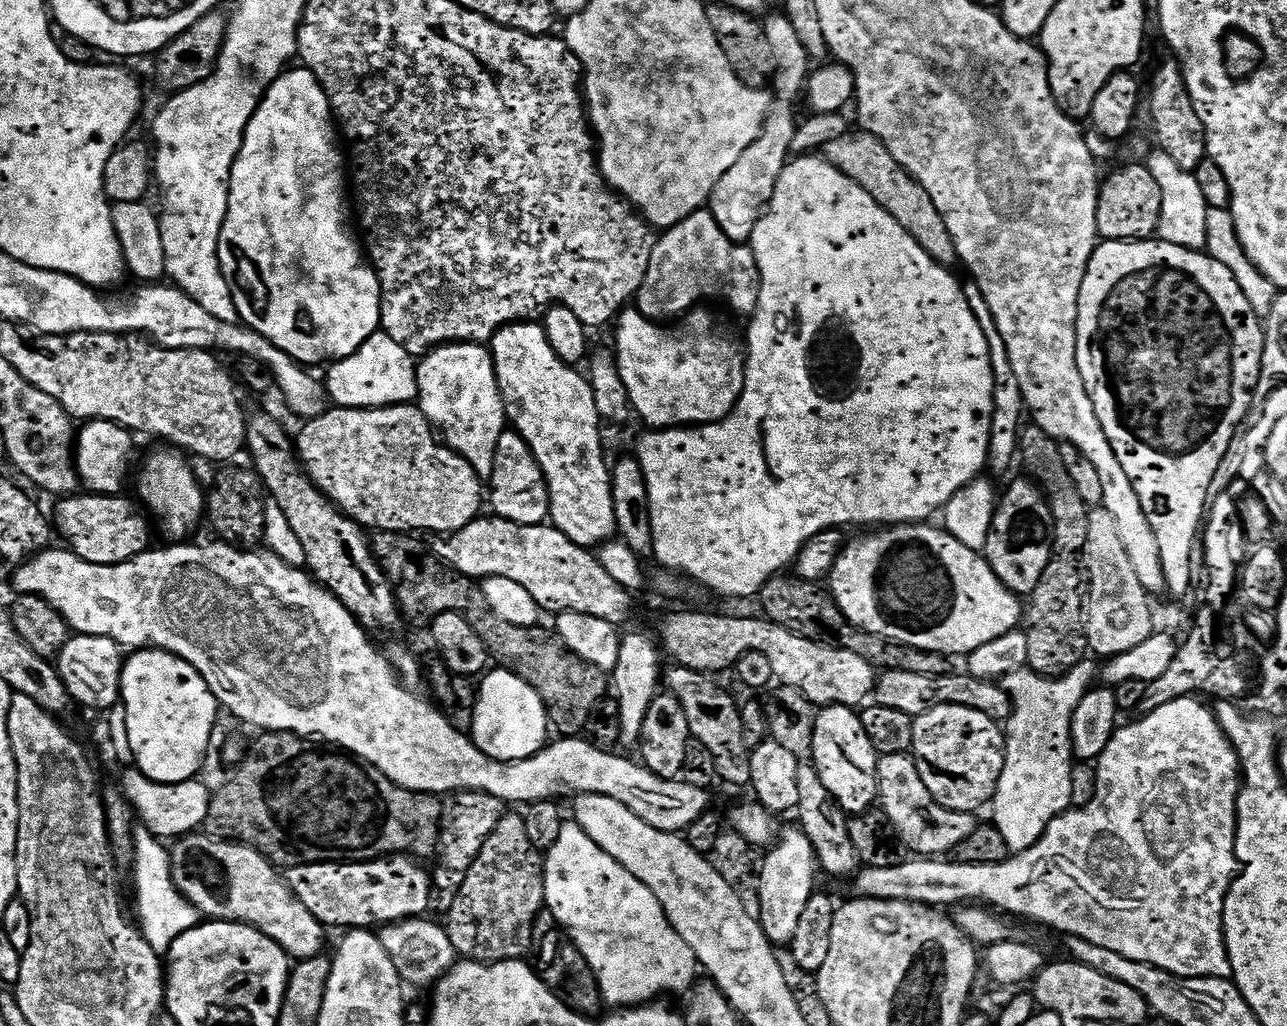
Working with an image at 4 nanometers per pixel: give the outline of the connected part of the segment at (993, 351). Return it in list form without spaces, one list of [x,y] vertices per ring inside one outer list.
[[[973,280],[963,283],[963,293],[966,294],[966,302],[970,305],[970,310],[978,319],[978,324],[982,328],[982,334],[986,334],[986,342],[990,346],[990,366],[994,374],[994,414],[992,415],[992,425],[990,426],[990,446],[988,447],[988,464],[996,472],[1004,472],[1015,461],[1018,456],[1018,445],[1022,423],[1020,415],[1025,415],[1024,399],[1022,398],[1022,386],[1018,382],[1018,377],[1014,374],[1014,366],[1010,366],[1010,354],[1006,354],[1006,342],[1002,342],[1002,334],[998,334],[998,326],[994,322],[994,316],[990,313],[989,306],[982,296],[980,288]]]

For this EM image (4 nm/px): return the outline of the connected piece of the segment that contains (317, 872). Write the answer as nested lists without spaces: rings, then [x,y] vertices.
[[[407,854],[359,862],[299,864],[287,869],[290,890],[314,914],[325,929],[368,930],[373,926],[397,924],[400,920],[423,917],[434,904],[434,889],[429,869]]]

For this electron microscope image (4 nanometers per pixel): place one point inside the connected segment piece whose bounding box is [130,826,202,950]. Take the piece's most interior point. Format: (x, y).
(165, 914)

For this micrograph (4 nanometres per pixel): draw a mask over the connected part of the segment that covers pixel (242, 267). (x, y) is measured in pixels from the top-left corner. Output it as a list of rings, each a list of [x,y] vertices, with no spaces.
[[[292,66],[281,72],[280,77],[266,90],[246,126],[244,145],[240,148],[230,174],[226,218],[219,234],[219,266],[227,285],[230,286],[231,296],[234,298],[241,321],[262,334],[271,344],[278,346],[278,350],[282,350],[287,356],[305,366],[324,363],[327,365],[329,362],[345,360],[347,356],[358,351],[362,342],[366,342],[366,338],[370,338],[380,328],[380,279],[376,277],[374,269],[366,263],[366,252],[357,233],[356,236],[352,233],[354,216],[353,213],[352,216],[348,213],[350,180],[346,175],[346,156],[344,160],[343,155],[345,156],[345,153],[338,139],[338,128],[334,123],[332,107],[316,75],[303,66]]]

